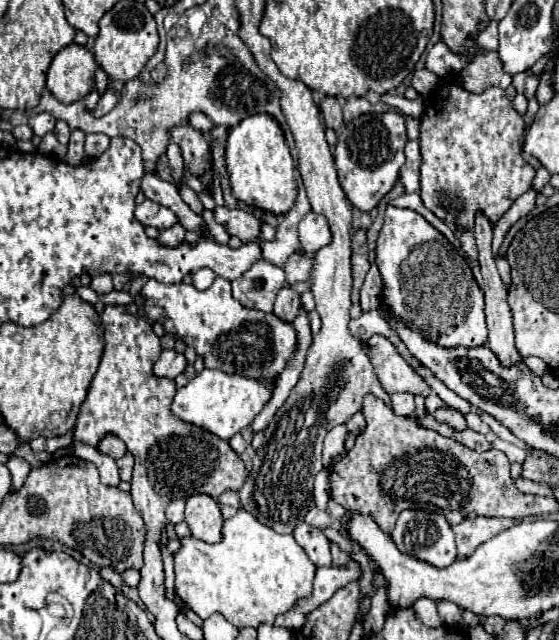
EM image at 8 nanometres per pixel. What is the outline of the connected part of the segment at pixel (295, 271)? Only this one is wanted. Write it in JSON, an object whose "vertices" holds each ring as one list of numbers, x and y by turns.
{"vertices":[[293,253,283,271,285,271,285,277,287,277,287,283,289,285,295,285,299,281,307,281,309,279,309,273,311,273,311,265,313,265,313,259,305,253]]}

